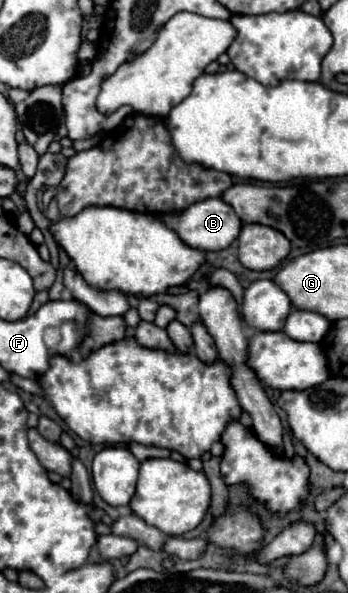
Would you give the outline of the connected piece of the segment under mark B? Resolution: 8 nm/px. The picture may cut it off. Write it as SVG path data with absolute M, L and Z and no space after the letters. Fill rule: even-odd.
M203 199L189 205L181 213L161 213L157 215L157 219L161 219L167 227L171 227L181 237L183 243L201 251L227 249L241 231L241 221L237 219L233 207L229 207L223 199Z

